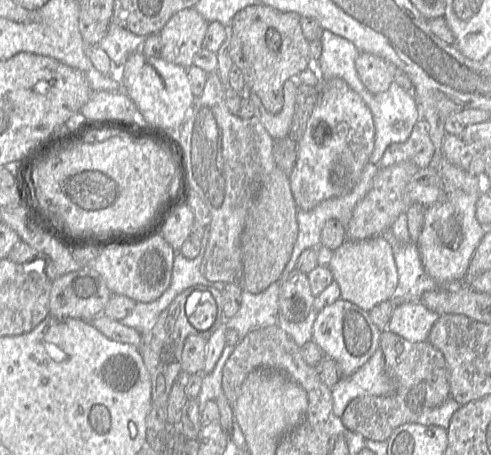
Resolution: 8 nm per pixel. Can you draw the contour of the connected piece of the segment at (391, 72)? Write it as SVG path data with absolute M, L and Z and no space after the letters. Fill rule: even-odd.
M360 52L355 60L355 68L361 82L373 94L387 91L398 70L386 59L366 52Z

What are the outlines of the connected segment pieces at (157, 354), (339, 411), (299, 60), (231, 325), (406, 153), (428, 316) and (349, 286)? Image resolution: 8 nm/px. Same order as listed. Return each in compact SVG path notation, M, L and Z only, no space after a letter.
M195 285L177 295L170 305L162 311L152 329L142 335L138 349L150 375L151 401L154 404L168 404L168 396L172 385L182 376L181 354L185 339L190 335L198 335L207 340L214 332L202 332L196 330L189 323L186 317L185 304L188 297L194 290L209 291L213 295L216 304L219 307L219 313L222 313L222 293L213 287Z
M378 347L363 366L352 375L341 377L331 390L333 413L341 418L353 399L367 395L392 395L396 390L396 383L386 372L383 352Z
M260 4L238 11L232 20L233 64L241 70L247 90L254 92L264 108L274 115L283 108L284 83L288 79L296 79L302 71L315 67L310 55L310 42L302 32L301 19L295 12L281 12Z
M279 281L258 294L242 290L240 309L225 321L227 329L236 330L240 341L253 330L277 324L278 297Z
M420 119L414 125L411 135L403 143L394 143L384 152L379 168L390 167L394 164L411 161L419 169L427 168L434 155L434 145L429 137L429 124Z
M411 301L394 308L386 329L411 343L424 342L439 317L420 301Z
M384 236L360 241L345 241L333 251L329 263L333 281L340 287L341 299L354 303L361 309L369 311L378 303L394 296L398 273L390 242Z

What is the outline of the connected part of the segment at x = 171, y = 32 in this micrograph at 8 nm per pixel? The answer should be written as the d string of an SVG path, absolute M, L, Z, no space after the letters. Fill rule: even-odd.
M194 7L176 12L159 32L161 42L160 57L167 62L188 69L193 65L196 53L203 48L203 40L208 24Z

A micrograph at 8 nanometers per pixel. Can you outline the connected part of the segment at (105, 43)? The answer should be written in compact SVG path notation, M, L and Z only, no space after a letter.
M110 22L107 33L99 42L99 46L107 53L117 71L130 54L141 50L145 38Z

